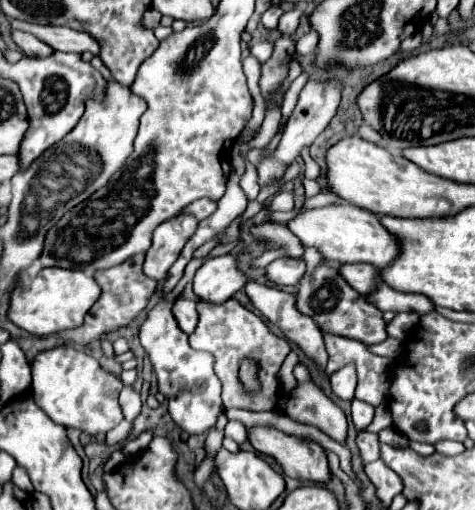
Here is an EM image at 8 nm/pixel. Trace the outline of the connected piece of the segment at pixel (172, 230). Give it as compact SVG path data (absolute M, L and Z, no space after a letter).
M189 213L161 223L153 233L153 245L145 253L143 273L155 281L165 279L171 263L177 261L181 247L193 235L195 227L197 219Z

